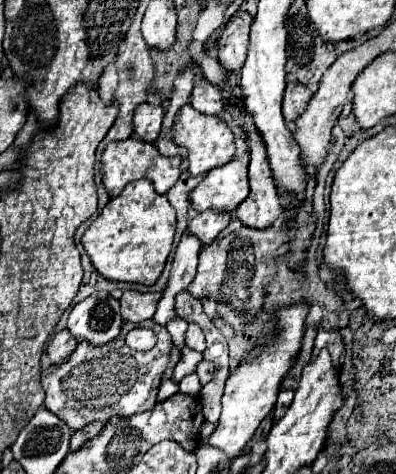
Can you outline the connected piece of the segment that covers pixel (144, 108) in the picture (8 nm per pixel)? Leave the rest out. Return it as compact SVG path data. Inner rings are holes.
M141 104L137 106L135 110L135 116L133 116L133 126L135 126L135 132L141 140L157 140L159 136L159 130L161 130L161 120L163 120L163 106L159 104Z

